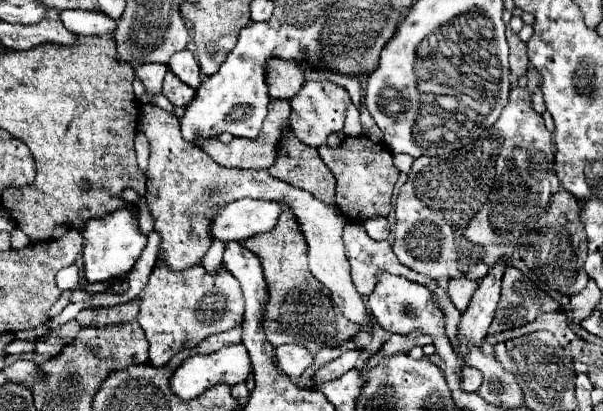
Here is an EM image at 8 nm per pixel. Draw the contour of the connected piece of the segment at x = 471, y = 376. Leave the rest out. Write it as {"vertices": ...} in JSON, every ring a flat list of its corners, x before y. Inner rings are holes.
{"vertices":[[474,367,462,369,462,389,466,391,478,391,482,385,482,373]]}

